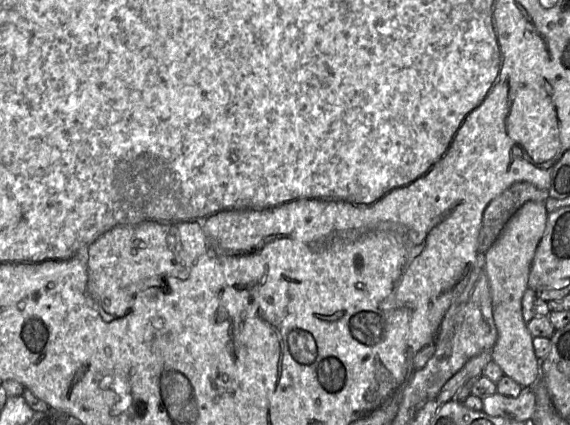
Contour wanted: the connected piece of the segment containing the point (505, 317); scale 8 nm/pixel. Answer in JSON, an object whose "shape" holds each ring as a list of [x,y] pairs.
{"shape":[[[529,201],[523,204],[509,219],[499,237],[484,254],[489,281],[493,318],[497,328],[497,340],[493,345],[492,361],[522,387],[534,387],[539,381],[539,365],[533,347],[533,336],[522,315],[522,297],[528,288],[531,264],[536,248],[544,235],[548,212],[545,202]]]}

